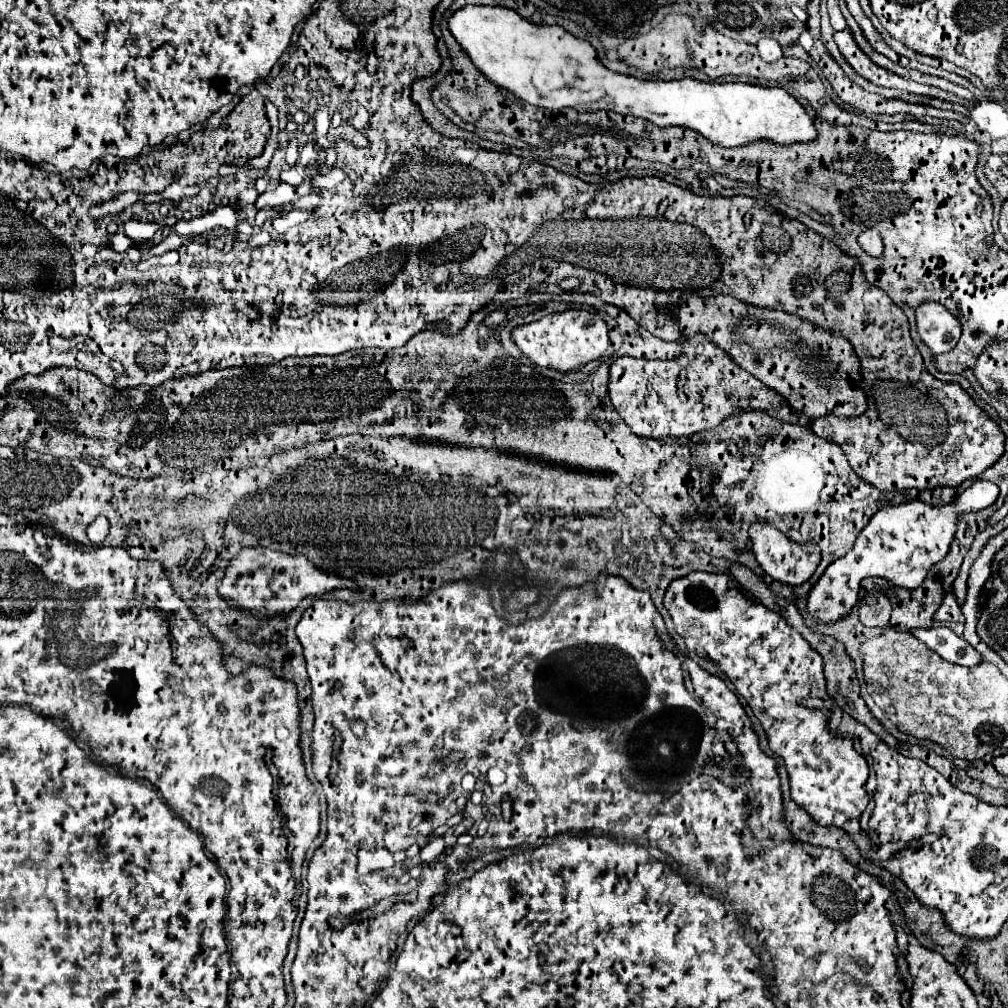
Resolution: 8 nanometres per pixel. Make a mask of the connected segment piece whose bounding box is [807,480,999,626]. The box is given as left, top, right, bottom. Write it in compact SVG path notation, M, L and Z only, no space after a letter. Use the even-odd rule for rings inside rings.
M977 480L964 490L959 492L949 504L933 506L925 504L921 500L909 500L903 504L881 508L869 524L859 532L853 550L845 556L829 564L829 568L823 572L823 576L813 584L809 596L807 596L807 612L815 618L817 624L831 626L845 616L851 614L851 610L859 602L859 582L861 578L879 576L889 580L891 584L907 590L919 588L923 584L927 572L947 556L949 546L957 532L957 522L963 512L976 512L991 506L999 494L999 488L993 482ZM911 554L911 562L905 562L905 558Z

